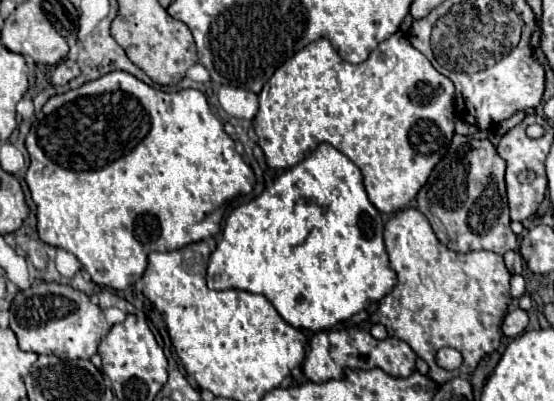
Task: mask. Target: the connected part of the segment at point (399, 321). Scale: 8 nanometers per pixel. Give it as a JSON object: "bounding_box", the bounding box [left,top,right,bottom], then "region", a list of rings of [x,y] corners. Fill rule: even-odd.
{"bounding_box":[368,208,510,384],"region":[[[404,208],[388,220],[384,242],[390,268],[396,272],[398,282],[394,290],[378,302],[368,324],[382,322],[390,336],[408,342],[410,348],[428,362],[428,376],[438,384],[454,376],[468,378],[478,362],[500,344],[500,322],[510,304],[510,272],[502,256],[486,250],[454,254],[454,250],[436,238],[428,218],[416,208]],[[444,346],[456,348],[462,354],[464,362],[460,368],[438,368],[436,350]]]}

